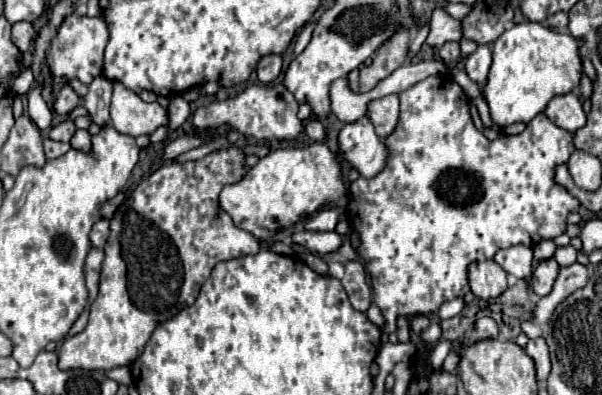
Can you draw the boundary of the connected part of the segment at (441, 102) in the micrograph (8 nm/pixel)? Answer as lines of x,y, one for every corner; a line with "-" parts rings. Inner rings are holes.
442,75
436,77
426,77
422,81
418,81
416,85
412,85
410,89
400,93
400,119
396,129
384,139
384,145
388,147
388,161
386,167
372,179
356,179
350,183
350,203
348,203
348,221
354,227
354,231
360,237
360,247
358,247
358,255
366,267
366,273
370,277
370,285
372,285
372,297
374,303
382,309
384,317
386,317
386,325
384,331
392,333
396,329
396,315
428,315
428,313
436,313
440,309
440,305
444,301
456,299
456,297
464,297
470,291
468,285
468,267
474,261
486,261
492,259
496,255
498,249
504,247
512,247
512,245
528,245
534,247
538,241
542,239
554,239
556,235
566,231
566,217
572,211
578,211
580,201
562,185
558,185
554,181
554,173
558,165
568,163
570,155
574,153
574,145
572,145
572,133
554,125
544,113
538,113
524,129
524,133
518,135
506,135
494,141
488,141
472,123
470,119
470,105
468,105
468,97
464,95
462,87

